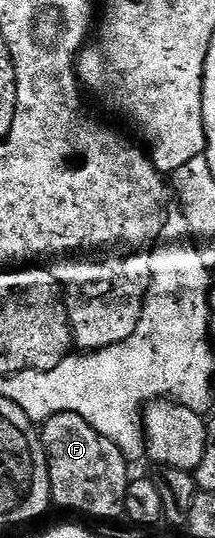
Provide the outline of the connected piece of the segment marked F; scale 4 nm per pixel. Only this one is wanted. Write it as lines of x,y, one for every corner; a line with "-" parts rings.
71,413
52,415
52,419
41,422
40,432
48,459
51,502
57,508
59,505
90,517
121,518
126,511
126,492
132,472
120,447
112,439
100,436
80,415

